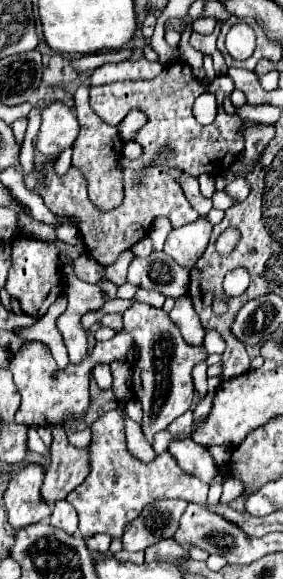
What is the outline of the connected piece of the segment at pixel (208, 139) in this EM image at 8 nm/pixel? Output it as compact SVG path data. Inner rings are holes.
M182 62L170 64L168 68L164 68L160 76L152 80L126 80L126 82L94 86L90 90L90 106L92 110L96 110L96 116L100 116L104 122L110 122L107 124L118 126L119 123L116 122L121 122L122 116L126 116L132 108L138 108L148 116L146 126L134 136L134 140L142 144L144 156L138 160L122 160L122 166L124 166L122 206L110 212L98 212L94 204L88 200L86 180L83 180L82 173L76 168L70 168L66 176L56 176L52 170L52 164L54 164L52 160L44 160L42 168L36 168L32 176L26 176L26 184L28 188L36 190L34 186L36 178L42 178L48 186L48 190L42 194L44 204L54 214L74 216L78 220L78 230L92 258L102 266L108 266L116 260L120 252L140 242L148 234L152 222L158 216L168 216L174 228L198 220L198 212L192 210L186 196L182 194L182 188L178 186L178 182L174 182L168 176L166 170L176 166L188 172L190 176L200 176L200 174L216 176L226 172L230 164L238 160L240 152L244 150L244 138L238 132L240 118L230 116L222 108L222 100L230 96L232 90L234 90L234 82L230 78L216 78L212 86L206 88L202 82L196 82L196 78L192 76L192 68ZM204 90L210 90L218 100L216 120L208 126L196 124L196 118L192 114L192 104L196 96L200 96Z

